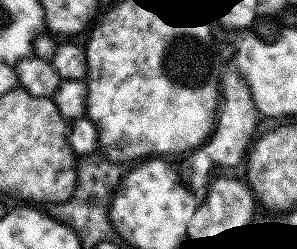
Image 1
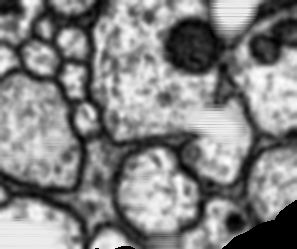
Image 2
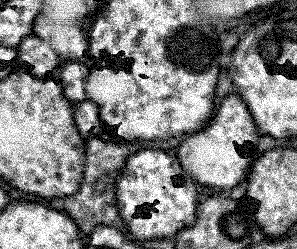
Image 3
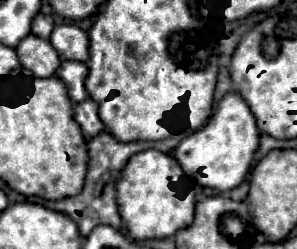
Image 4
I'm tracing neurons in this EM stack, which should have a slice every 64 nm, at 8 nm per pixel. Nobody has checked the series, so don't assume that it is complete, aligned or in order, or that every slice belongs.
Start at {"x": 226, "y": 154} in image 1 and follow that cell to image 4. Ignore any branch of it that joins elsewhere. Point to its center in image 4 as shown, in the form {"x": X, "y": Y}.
{"x": 219, "y": 156}

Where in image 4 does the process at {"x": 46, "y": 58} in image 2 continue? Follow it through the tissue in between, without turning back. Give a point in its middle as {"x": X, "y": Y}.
{"x": 40, "y": 56}

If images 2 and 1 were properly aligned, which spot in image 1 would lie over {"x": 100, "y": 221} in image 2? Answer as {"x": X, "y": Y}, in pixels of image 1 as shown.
{"x": 96, "y": 239}

